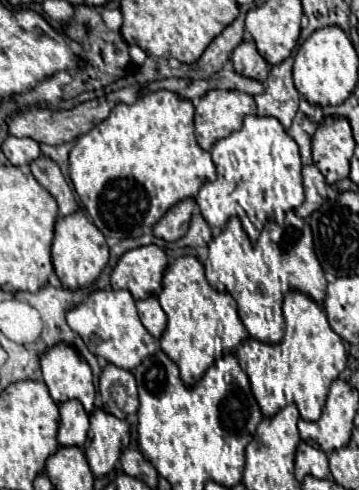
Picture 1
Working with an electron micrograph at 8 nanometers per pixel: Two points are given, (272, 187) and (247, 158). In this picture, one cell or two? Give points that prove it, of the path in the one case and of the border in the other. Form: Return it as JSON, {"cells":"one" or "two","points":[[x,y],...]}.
{"cells":"one","points":[[259,173]]}

